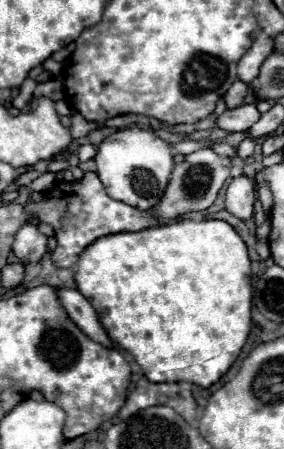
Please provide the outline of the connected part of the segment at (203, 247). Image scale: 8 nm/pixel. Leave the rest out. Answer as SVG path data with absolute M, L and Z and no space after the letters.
M178 220L176 224L164 226L164 228L150 228L142 232L130 232L130 234L112 234L96 240L90 244L76 266L76 284L78 290L90 300L94 310L100 314L100 322L106 328L108 336L118 344L118 348L126 350L134 356L134 360L142 366L144 376L152 382L192 382L198 386L212 386L220 380L222 374L232 366L232 362L238 358L242 346L246 344L246 338L252 328L252 284L250 284L250 258L244 240L238 236L238 232L224 220Z

